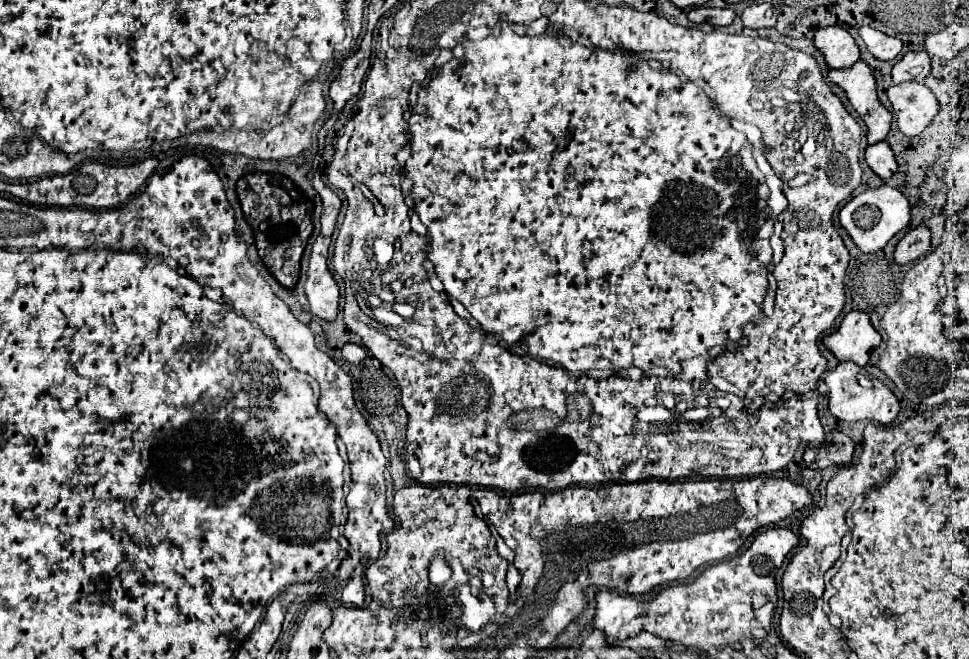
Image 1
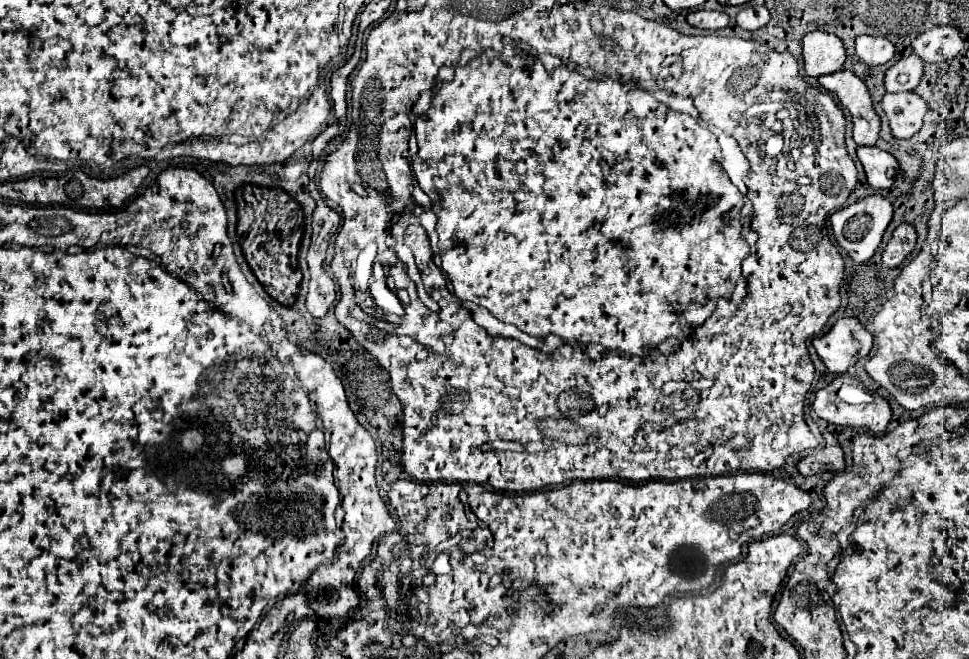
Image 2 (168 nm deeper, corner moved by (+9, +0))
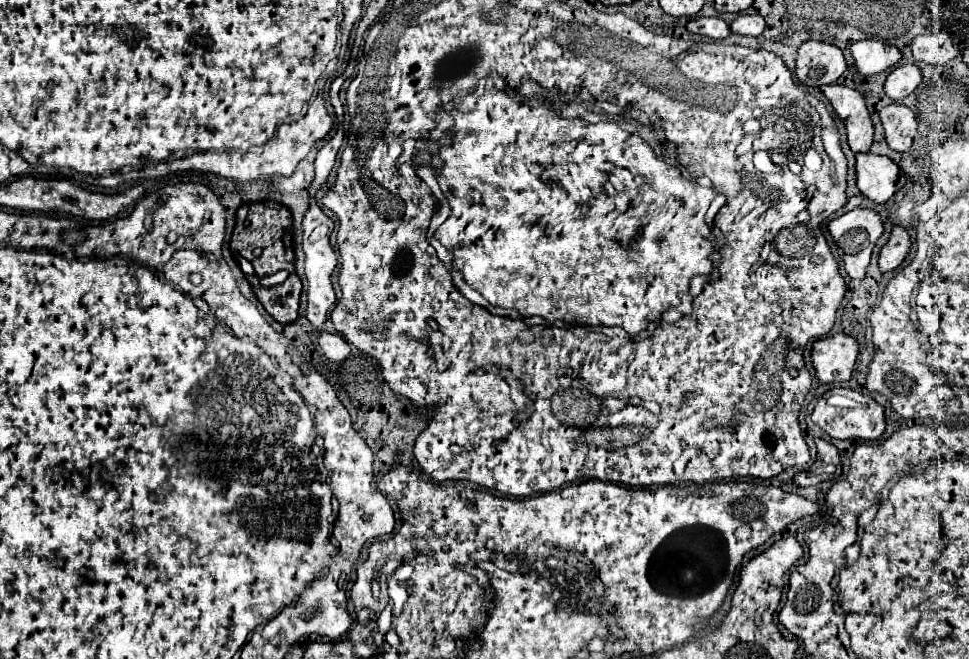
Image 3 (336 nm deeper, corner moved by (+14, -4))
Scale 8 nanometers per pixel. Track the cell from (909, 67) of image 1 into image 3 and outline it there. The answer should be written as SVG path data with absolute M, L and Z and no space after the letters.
M915 64L897 66L885 80L885 94L891 100L903 100L921 84L921 70Z

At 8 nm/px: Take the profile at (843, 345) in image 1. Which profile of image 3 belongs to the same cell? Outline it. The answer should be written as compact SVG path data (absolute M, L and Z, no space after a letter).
M843 332L813 342L811 360L817 378L825 384L847 382L851 378L857 354L859 342Z

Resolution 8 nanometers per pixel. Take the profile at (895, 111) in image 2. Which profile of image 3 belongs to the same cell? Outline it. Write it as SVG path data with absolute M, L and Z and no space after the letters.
M889 104L881 108L879 116L885 128L885 140L889 148L897 152L909 150L913 136L917 134L917 118L913 110L905 104Z

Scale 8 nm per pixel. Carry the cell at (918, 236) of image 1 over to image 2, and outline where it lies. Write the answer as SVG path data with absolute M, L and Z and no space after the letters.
M900 224L890 242L886 244L882 258L884 258L884 266L900 266L904 262L904 258L914 250L916 246L916 230L910 224Z

